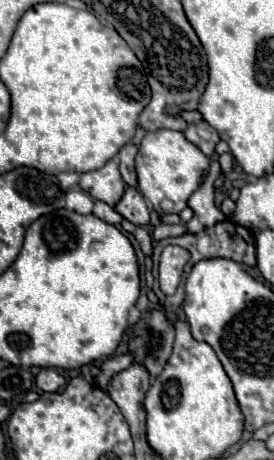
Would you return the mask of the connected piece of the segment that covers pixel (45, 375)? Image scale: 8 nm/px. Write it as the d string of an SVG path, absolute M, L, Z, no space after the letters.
M44 368L40 370L40 374L36 376L36 386L42 390L42 392L56 392L60 386L64 384L64 378L52 370L52 368Z

